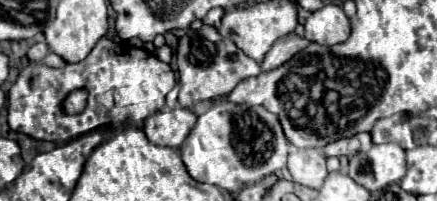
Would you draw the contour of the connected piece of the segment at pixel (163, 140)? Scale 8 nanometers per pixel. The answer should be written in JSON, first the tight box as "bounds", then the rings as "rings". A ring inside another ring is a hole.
{"bounds":[144,107,196,149],"rings":[[[176,107],[172,111],[158,111],[144,121],[144,133],[154,145],[178,149],[192,131],[196,115],[190,109]]]}

